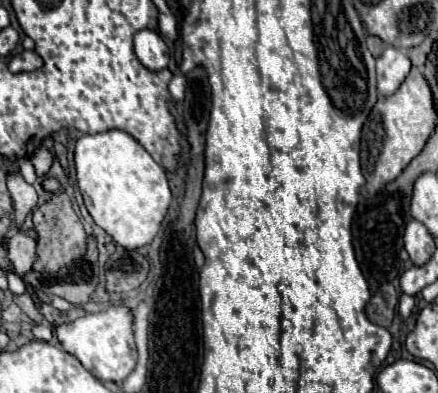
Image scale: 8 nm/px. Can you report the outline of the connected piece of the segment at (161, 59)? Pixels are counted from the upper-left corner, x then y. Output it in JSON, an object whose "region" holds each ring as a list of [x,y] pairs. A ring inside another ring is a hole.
{"region":[[[143,29],[135,35],[135,55],[141,61],[141,65],[153,73],[167,67],[169,61],[169,49],[165,41],[159,37],[159,33]]]}

